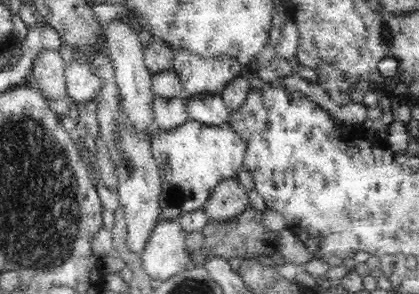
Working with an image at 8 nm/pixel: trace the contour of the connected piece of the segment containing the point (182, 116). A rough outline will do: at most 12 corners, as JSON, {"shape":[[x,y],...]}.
{"shape":[[154,95],[155,125],[164,133],[191,119],[180,97]]}

